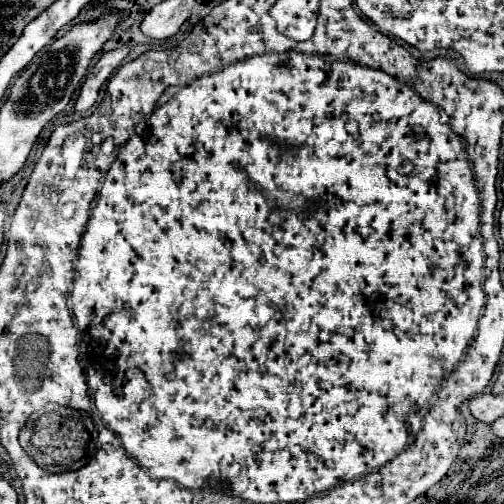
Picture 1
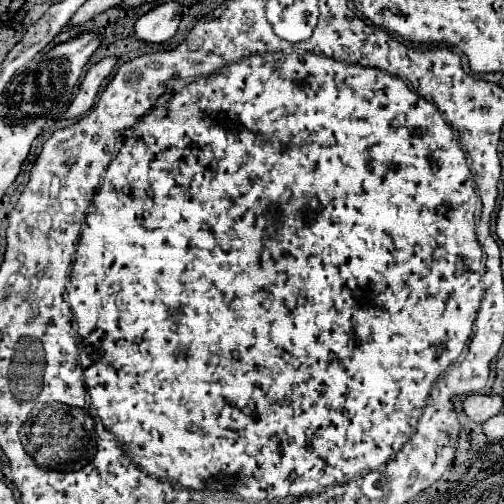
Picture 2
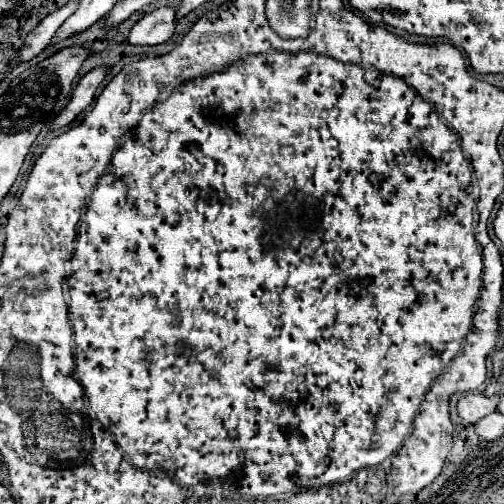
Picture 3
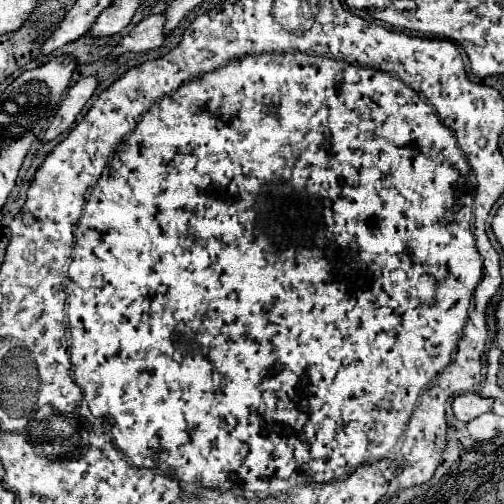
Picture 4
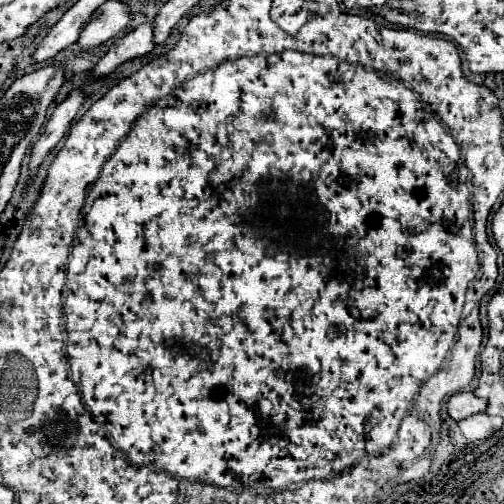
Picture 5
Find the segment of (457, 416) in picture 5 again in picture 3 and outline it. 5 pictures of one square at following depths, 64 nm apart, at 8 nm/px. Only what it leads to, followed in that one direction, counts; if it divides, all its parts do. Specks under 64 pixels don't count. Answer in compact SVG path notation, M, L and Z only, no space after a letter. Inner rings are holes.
M464 394L458 400L458 414L464 422L476 424L482 416L492 414L498 408L498 396L484 396L484 394Z

